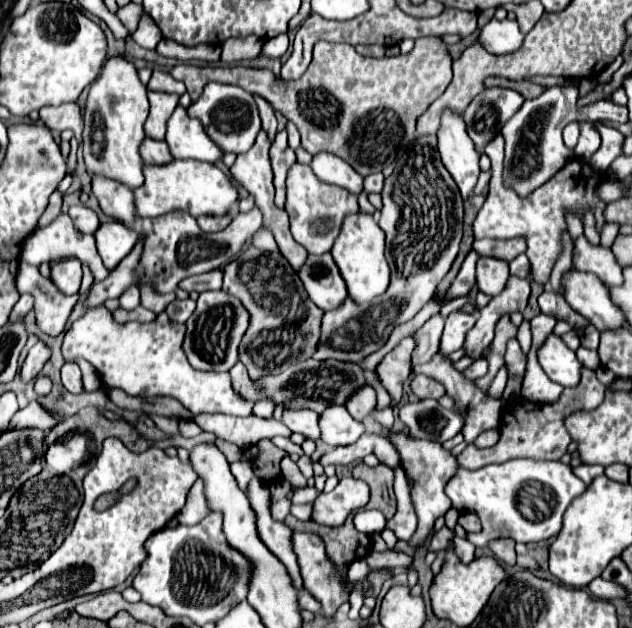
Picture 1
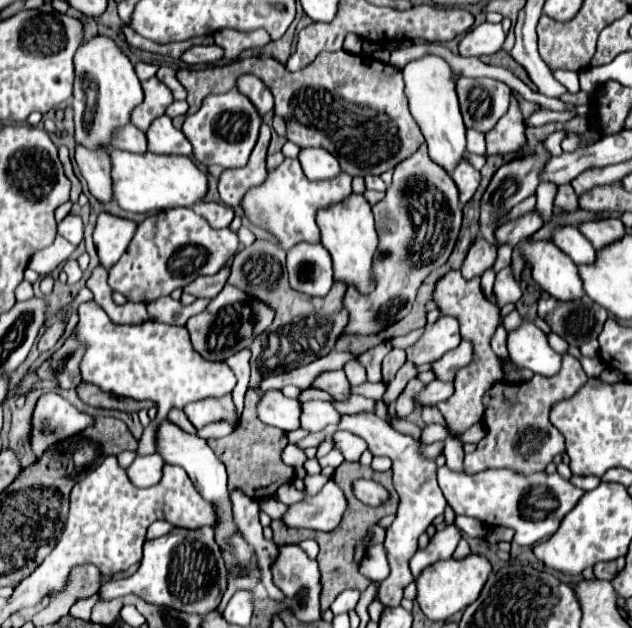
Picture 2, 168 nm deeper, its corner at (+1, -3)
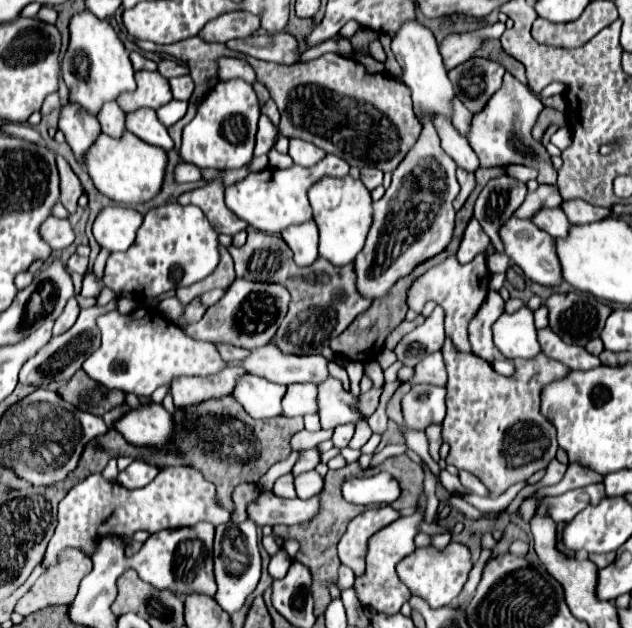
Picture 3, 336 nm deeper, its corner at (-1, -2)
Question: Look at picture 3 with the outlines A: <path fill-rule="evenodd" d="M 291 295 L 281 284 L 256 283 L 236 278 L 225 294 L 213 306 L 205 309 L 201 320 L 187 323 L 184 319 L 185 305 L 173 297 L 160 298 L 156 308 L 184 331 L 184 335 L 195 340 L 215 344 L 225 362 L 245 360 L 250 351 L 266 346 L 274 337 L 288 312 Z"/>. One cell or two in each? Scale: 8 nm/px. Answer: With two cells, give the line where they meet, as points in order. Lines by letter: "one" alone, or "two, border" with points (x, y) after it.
A: two, border (216, 345), (220, 342), (249, 351)

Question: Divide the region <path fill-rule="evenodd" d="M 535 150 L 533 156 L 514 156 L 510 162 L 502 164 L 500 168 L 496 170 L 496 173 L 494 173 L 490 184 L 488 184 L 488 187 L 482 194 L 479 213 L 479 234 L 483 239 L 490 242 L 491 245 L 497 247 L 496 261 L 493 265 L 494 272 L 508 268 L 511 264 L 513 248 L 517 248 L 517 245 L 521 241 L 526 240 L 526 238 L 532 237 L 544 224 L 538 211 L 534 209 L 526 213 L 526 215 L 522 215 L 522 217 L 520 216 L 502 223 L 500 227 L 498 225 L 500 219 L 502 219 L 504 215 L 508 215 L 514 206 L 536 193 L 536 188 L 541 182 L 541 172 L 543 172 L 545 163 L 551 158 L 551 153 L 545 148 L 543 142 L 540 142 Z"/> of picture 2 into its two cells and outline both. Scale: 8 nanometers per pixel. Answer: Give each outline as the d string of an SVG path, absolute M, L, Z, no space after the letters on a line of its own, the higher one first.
M540 142L535 150L533 156L514 156L510 162L502 164L494 173L490 184L488 184L482 194L479 213L479 234L491 245L497 247L496 261L493 265L494 272L508 268L511 264L511 255L513 255L513 248L510 244L499 244L499 241L495 240L495 231L499 227L498 222L504 215L508 215L514 206L536 193L536 188L541 182L541 172L543 172L545 163L551 158L551 153L545 148L543 142Z
M534 209L522 217L502 223L495 231L495 240L498 240L499 244L510 244L512 248L517 248L521 241L532 237L543 224L542 217Z

